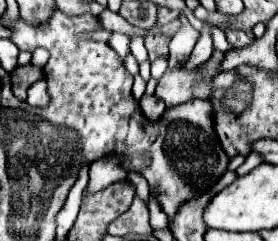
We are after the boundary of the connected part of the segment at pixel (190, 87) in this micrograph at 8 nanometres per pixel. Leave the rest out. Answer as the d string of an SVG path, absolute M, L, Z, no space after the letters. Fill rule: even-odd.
M183 68L165 72L157 84L155 96L165 102L167 108L173 108L177 104L183 104L193 98L207 100L211 96L209 82L203 82L201 86L195 86L195 74L185 74Z

